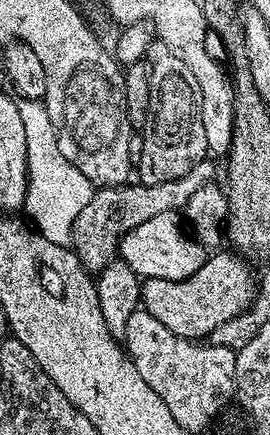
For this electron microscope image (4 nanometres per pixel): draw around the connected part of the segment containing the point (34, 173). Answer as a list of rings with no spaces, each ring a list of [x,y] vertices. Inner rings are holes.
[[[17,101],[19,115],[23,119],[23,129],[27,131],[27,171],[29,182],[25,192],[24,212],[29,212],[28,220],[34,229],[38,229],[51,243],[72,246],[75,219],[83,212],[83,207],[91,203],[91,195],[95,191],[92,181],[79,171],[67,159],[63,159],[63,151],[59,151],[59,139],[55,135],[55,127],[51,123],[51,115],[47,115],[47,107],[41,101]]]

